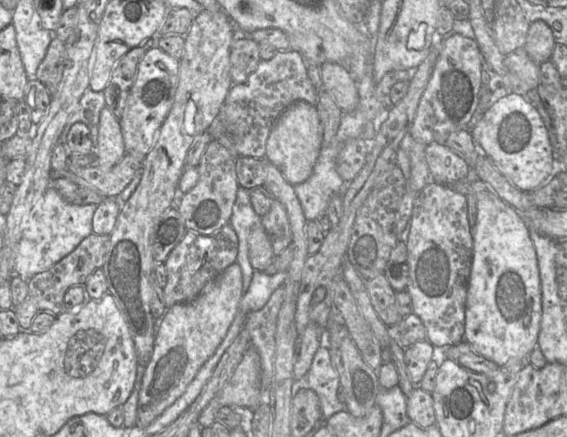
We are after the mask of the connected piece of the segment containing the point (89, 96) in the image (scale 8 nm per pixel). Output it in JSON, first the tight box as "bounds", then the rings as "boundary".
{"bounds":[60,87,105,148],"boundary":[[[89,87],[81,97],[77,109],[68,119],[64,131],[60,136],[62,145],[66,146],[67,134],[71,127],[75,123],[81,122],[89,128],[91,140],[95,148],[99,137],[100,113],[105,106],[104,92],[95,92]]]}

